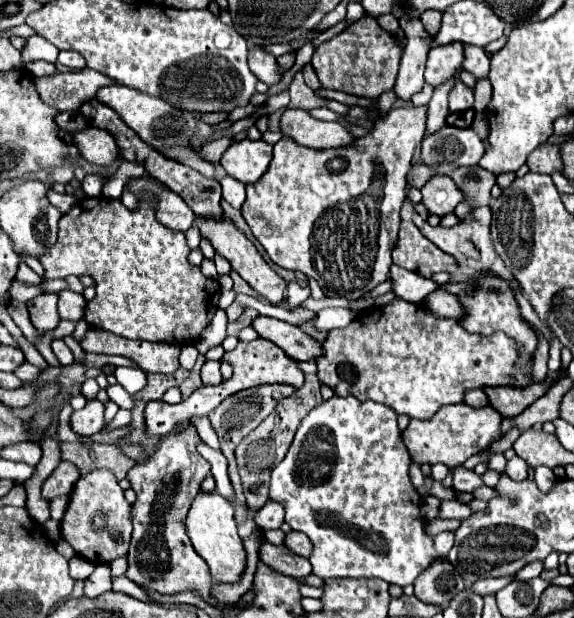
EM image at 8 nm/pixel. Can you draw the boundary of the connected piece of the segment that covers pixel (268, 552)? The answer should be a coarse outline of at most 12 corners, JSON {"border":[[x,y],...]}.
{"border":[[260,533],[260,561],[290,575],[312,571],[308,559],[272,545]]}

